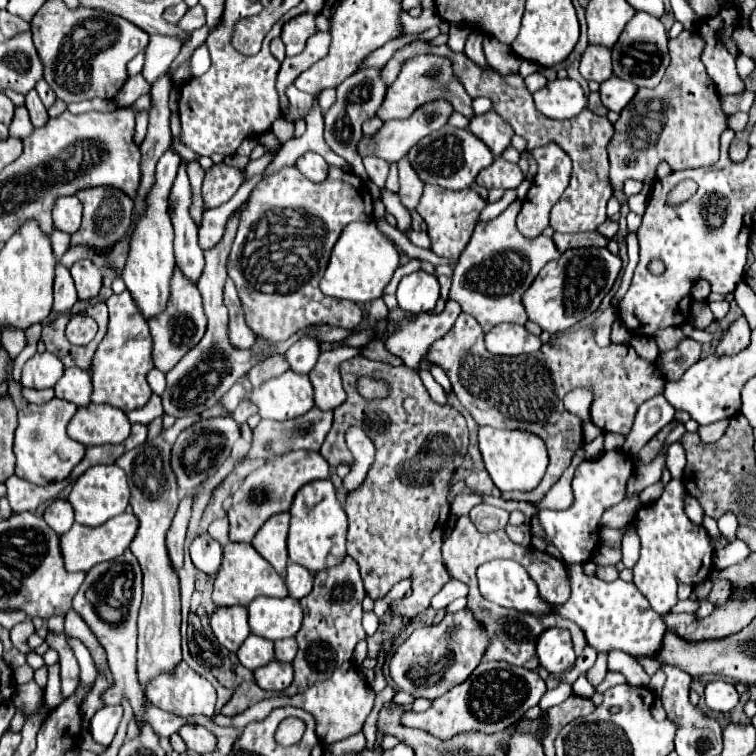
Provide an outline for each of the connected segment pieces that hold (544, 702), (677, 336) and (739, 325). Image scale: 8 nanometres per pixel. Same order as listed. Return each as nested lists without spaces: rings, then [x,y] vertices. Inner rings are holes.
[[[560,684],[555,689],[547,690],[538,705],[543,711],[546,711],[548,708],[564,702],[571,695],[573,695],[572,685]]]
[[[672,327],[672,329],[664,329],[664,333],[656,333],[654,339],[656,339],[660,353],[666,353],[670,349],[676,349],[686,339],[686,335],[682,333],[682,329]]]
[[[738,317],[728,327],[728,331],[724,333],[724,337],[720,339],[720,343],[716,347],[716,353],[718,355],[738,353],[740,349],[744,349],[744,345],[748,345],[748,341],[750,341],[750,325],[748,325],[746,317]]]

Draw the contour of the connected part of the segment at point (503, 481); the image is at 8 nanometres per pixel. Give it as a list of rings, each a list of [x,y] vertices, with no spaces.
[[[488,425],[478,427],[480,453],[490,473],[494,485],[500,491],[532,491],[544,477],[548,467],[548,451],[544,441],[528,431],[510,431],[510,429],[494,429]]]

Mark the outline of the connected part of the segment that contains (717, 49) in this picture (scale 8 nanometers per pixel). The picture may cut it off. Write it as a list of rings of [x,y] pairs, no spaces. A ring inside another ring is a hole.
[[[734,5],[728,7],[726,17],[724,13],[726,11],[722,11],[722,15],[702,19],[696,33],[706,43],[702,51],[702,63],[706,65],[716,89],[726,95],[736,95],[744,91],[744,81],[736,73],[736,59],[740,51],[732,39],[732,33],[738,27],[740,19]]]

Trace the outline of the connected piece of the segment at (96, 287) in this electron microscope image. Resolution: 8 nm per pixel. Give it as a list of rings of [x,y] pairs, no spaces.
[[[90,259],[76,261],[70,273],[78,289],[78,299],[92,299],[98,295],[102,287],[102,271]]]

